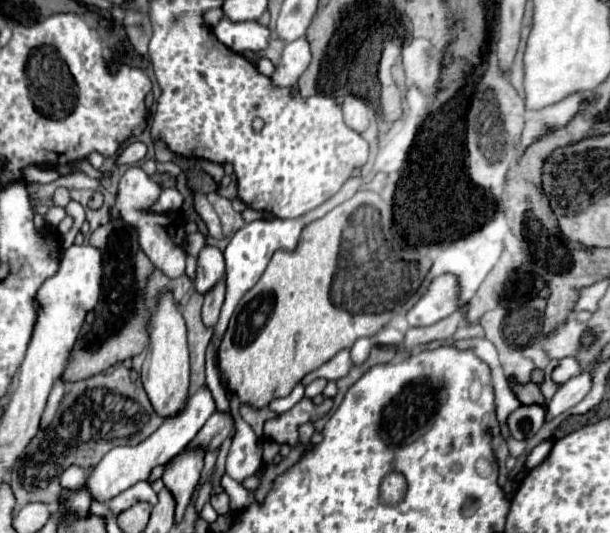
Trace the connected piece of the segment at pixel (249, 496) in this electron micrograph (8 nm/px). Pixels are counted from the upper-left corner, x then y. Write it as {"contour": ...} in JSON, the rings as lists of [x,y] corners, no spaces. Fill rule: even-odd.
{"contour":[[[229,475],[221,477],[221,487],[227,491],[229,499],[231,499],[231,511],[243,511],[249,505],[253,505],[255,501],[255,493],[247,491],[245,487],[241,487],[237,481],[233,481]]]}

